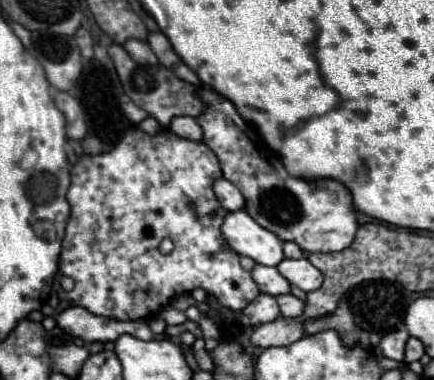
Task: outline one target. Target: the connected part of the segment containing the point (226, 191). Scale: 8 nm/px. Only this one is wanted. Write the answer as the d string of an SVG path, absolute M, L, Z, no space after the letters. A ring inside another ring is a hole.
M218 178L212 188L214 188L214 194L216 194L218 202L228 212L236 212L236 210L244 208L244 198L242 198L240 190L232 182L228 182L226 178Z

